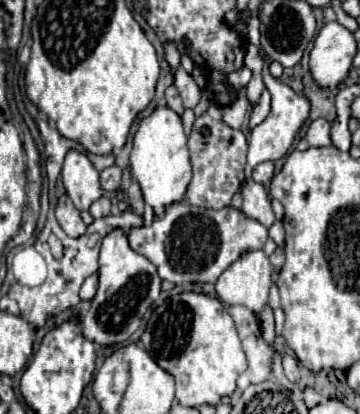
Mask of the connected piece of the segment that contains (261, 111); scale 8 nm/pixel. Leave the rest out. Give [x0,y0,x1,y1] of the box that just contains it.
[250,88,270,128]

